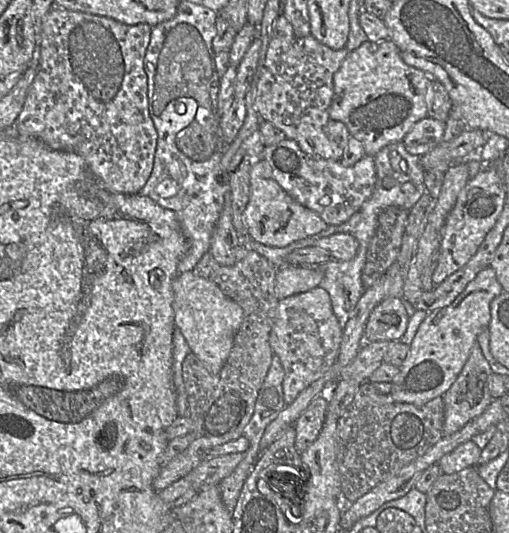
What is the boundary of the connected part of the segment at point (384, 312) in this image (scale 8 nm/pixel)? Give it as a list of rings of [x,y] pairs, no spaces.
[[[401,298],[384,299],[369,316],[364,332],[364,342],[400,341],[414,311],[416,310]]]

